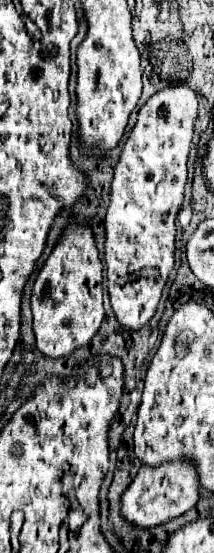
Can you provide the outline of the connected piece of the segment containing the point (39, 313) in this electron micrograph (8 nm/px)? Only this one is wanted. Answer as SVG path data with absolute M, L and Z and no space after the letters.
M71 222L63 238L45 260L31 296L33 332L37 348L49 358L61 358L85 346L99 330L103 312L103 274L101 260L95 248L95 238L89 224Z

